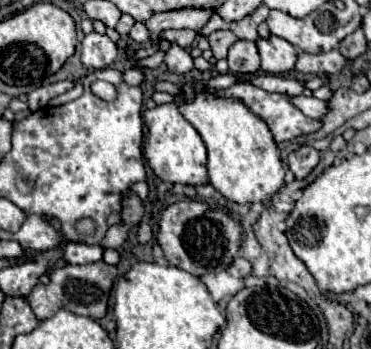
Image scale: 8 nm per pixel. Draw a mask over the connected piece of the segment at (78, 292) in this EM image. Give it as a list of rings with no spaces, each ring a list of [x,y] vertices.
[[[102,260],[92,262],[92,264],[84,264],[84,266],[54,268],[50,272],[50,282],[48,284],[36,284],[26,300],[30,300],[30,308],[38,320],[46,320],[46,318],[54,316],[60,308],[98,320],[98,318],[106,316],[108,296],[110,296],[112,284],[116,280],[116,274],[118,274],[116,266],[110,266]]]

